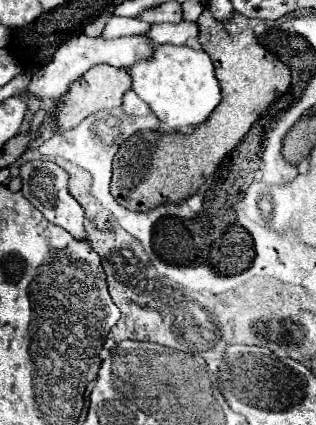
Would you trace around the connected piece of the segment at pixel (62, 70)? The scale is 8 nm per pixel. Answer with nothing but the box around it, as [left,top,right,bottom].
[28,34,154,100]

